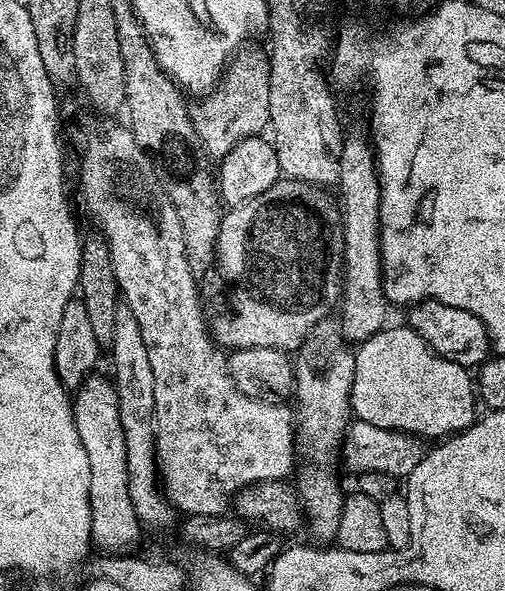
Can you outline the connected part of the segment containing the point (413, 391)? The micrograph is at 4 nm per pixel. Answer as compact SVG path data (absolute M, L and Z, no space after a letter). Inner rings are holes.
M385 326L377 334L362 341L355 352L355 373L353 374L353 390L351 391L351 411L360 417L370 417L372 421L379 422L384 419L383 412L391 408L391 412L397 419L403 420L410 414L411 408L415 416L423 420L427 428L435 424L435 415L447 404L447 395L455 384L455 372L460 371L457 362L449 362L449 358L441 358L427 345L422 338L409 326L403 328L391 328Z

